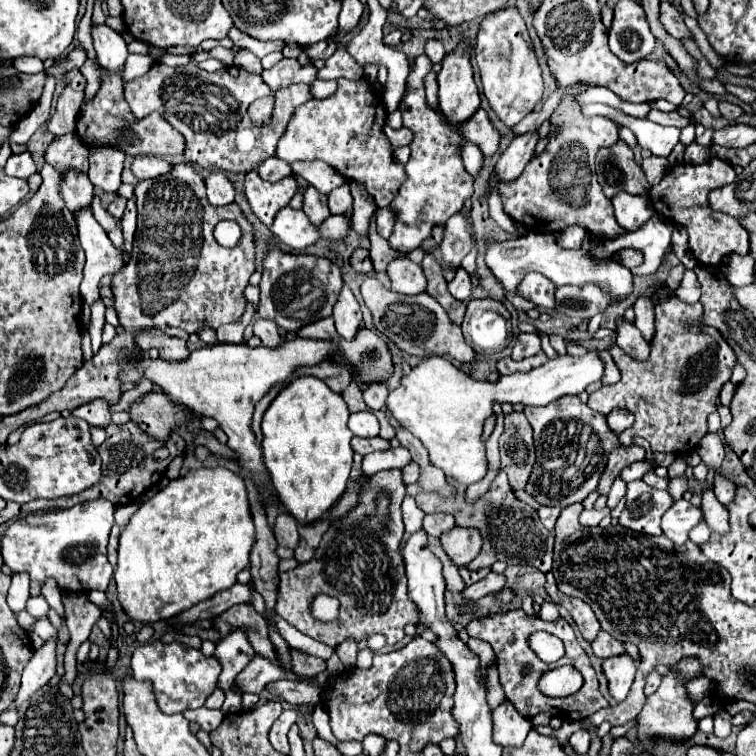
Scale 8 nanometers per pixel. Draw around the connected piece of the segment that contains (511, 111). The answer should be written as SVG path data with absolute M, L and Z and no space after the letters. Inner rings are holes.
M504 7L482 21L476 37L476 63L480 69L484 95L504 125L512 127L522 121L542 99L544 81L540 65L534 55L534 45L526 23L516 7Z

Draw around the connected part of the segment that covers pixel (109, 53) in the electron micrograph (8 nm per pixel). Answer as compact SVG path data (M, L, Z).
M100 25L92 27L92 39L100 67L104 67L110 73L122 73L128 57L126 41L122 39L122 35L108 25Z

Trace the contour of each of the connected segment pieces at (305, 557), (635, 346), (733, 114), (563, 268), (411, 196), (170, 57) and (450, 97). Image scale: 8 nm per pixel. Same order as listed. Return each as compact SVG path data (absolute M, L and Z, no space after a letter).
M300 539L298 547L294 549L294 559L300 561L300 563L304 563L304 561L310 561L312 555L314 555L314 549L312 549L304 539Z
M616 317L616 343L634 359L644 361L648 359L650 353L650 345L646 343L646 339L642 337L642 333L628 323L624 317Z
M720 101L720 103L718 103L718 109L720 109L720 115L722 115L724 119L738 119L740 115L744 115L744 111L742 111L738 105L730 103L730 101Z
M530 231L524 237L518 239L510 239L510 241L486 241L486 265L488 269L502 281L502 285L506 287L506 291L516 289L516 285L520 285L520 279L530 273L530 271L538 271L542 275L546 275L554 285L584 285L584 283L598 283L606 293L612 293L612 301L620 301L622 297L626 297L628 293L632 293L632 273L630 269L626 269L620 263L614 261L600 261L594 263L590 253L582 251L582 249L562 249L560 245L556 245L554 237L548 233L536 233Z
M426 55L416 57L416 67L408 77L408 89L402 99L400 111L402 111L402 123L414 133L414 139L410 143L410 161L404 165L406 181L402 183L396 199L392 201L392 209L398 215L394 233L390 235L390 245L402 253L410 253L412 249L420 247L420 243L430 235L434 225L446 223L454 213L458 213L468 197L474 195L474 177L466 171L462 163L462 137L460 133L454 133L446 123L442 123L442 117L432 111L424 97L424 85L422 77L432 69L432 63Z
M165 51L159 61L167 66L180 67L187 65L191 61L191 58L187 55L174 55Z
M458 43L452 53L446 53L442 69L438 71L438 105L452 129L472 117L480 107L480 95L470 65L472 49L470 43Z

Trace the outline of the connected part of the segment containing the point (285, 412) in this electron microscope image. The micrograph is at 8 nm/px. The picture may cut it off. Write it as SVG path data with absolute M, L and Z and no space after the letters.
M298 377L288 387L284 387L278 397L272 401L272 405L266 409L262 419L262 453L264 453L264 465L272 479L272 487L278 493L280 503L284 509L300 523L300 525L312 525L324 517L336 503L336 499L346 491L346 483L352 471L352 431L346 427L346 421L350 417L348 405L342 399L342 395L334 393L322 379L318 377Z

